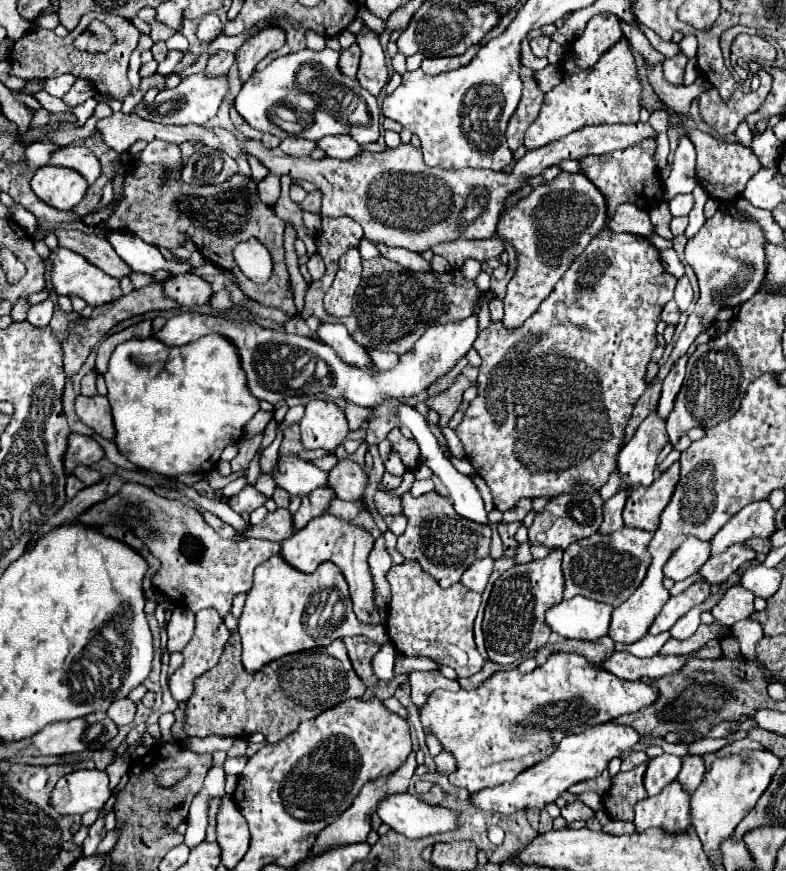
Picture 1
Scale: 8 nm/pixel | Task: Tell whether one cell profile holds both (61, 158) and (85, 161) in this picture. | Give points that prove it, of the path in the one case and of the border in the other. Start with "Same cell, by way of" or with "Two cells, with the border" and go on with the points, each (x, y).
Same cell, by way of (73, 160)

